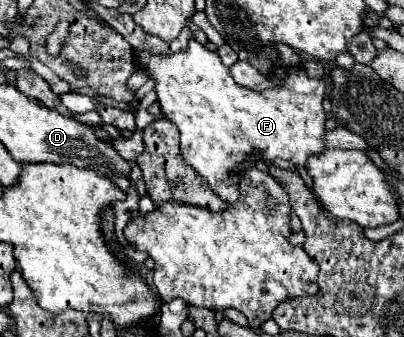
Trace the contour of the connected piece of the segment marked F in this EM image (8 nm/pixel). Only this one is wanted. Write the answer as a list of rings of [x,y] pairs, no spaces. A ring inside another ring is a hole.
[[[190,40],[186,52],[170,56],[150,56],[136,52],[136,64],[148,70],[156,82],[158,104],[164,116],[180,130],[180,150],[184,160],[210,184],[210,188],[228,204],[238,200],[240,164],[252,160],[270,164],[272,160],[288,160],[296,168],[304,168],[310,156],[322,154],[326,136],[326,110],[322,106],[326,84],[308,78],[306,72],[288,70],[284,86],[256,92],[238,86],[228,74],[228,66],[206,46]]]

